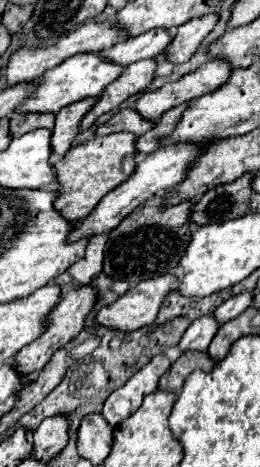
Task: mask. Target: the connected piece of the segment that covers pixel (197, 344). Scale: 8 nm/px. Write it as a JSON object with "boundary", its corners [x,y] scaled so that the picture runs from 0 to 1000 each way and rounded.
{"boundary":[[[777,677],[777,681],[746,685],[692,728],[700,754],[715,754],[715,749],[769,749],[769,754],[800,749],[800,737],[831,719],[838,702],[846,702],[846,694],[823,677]]]}

